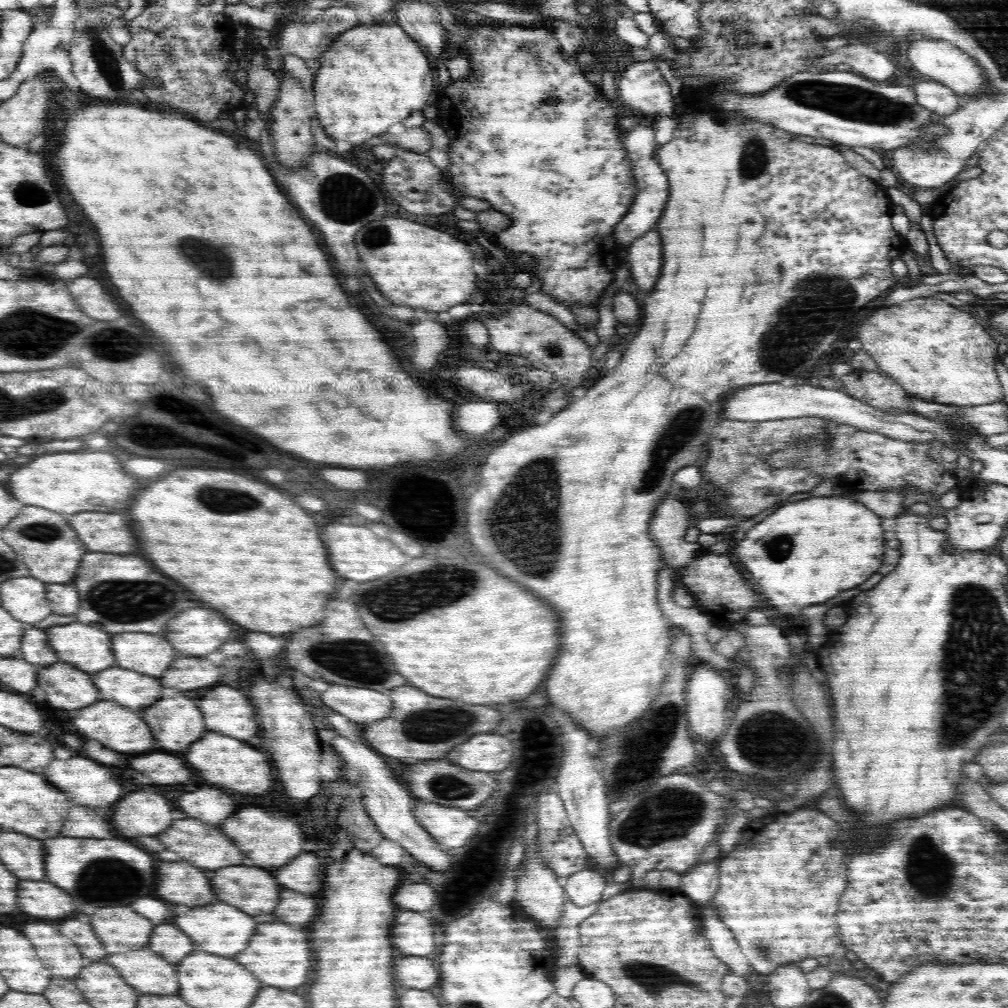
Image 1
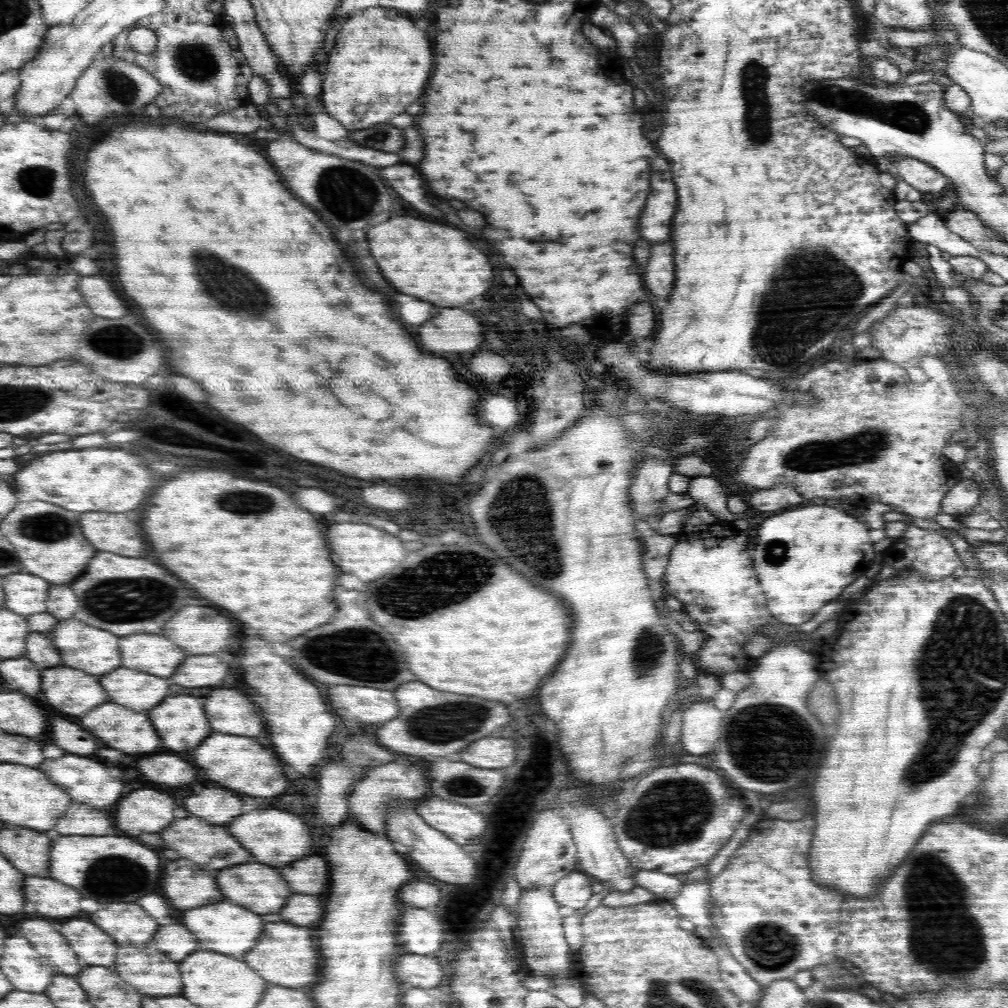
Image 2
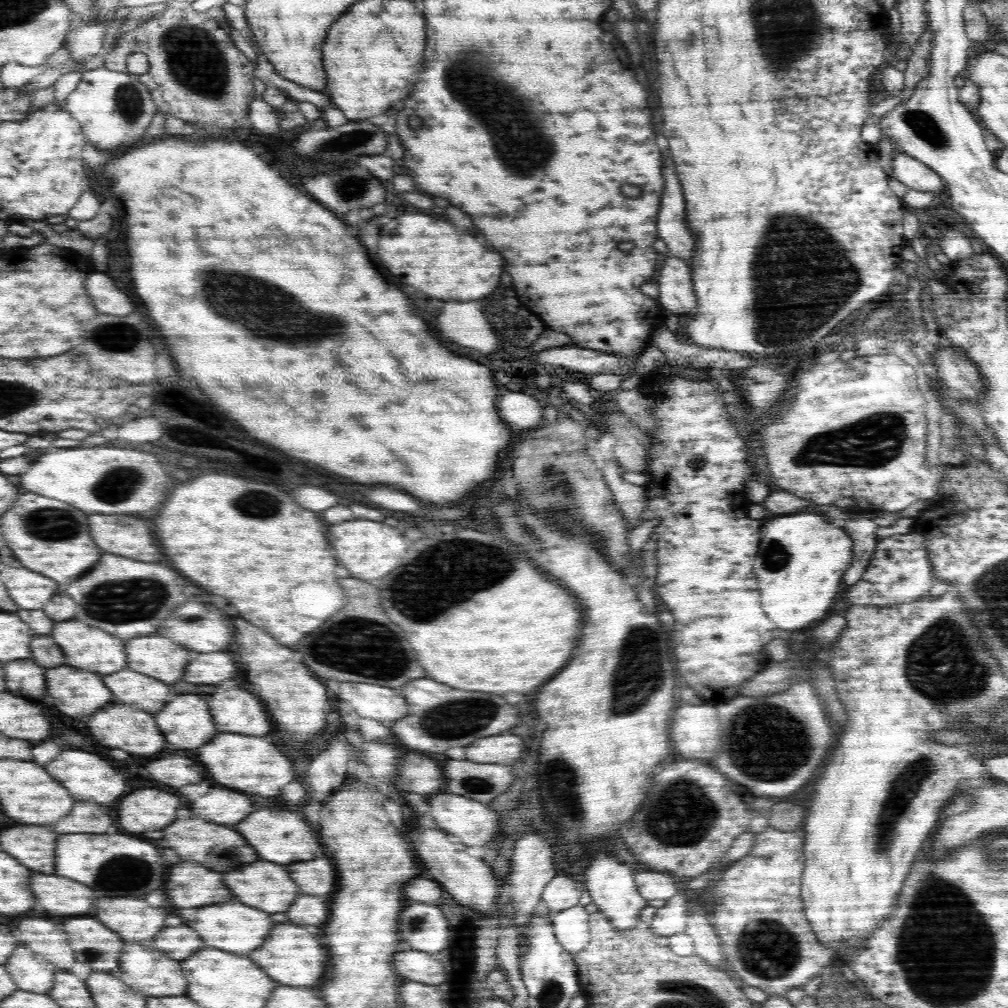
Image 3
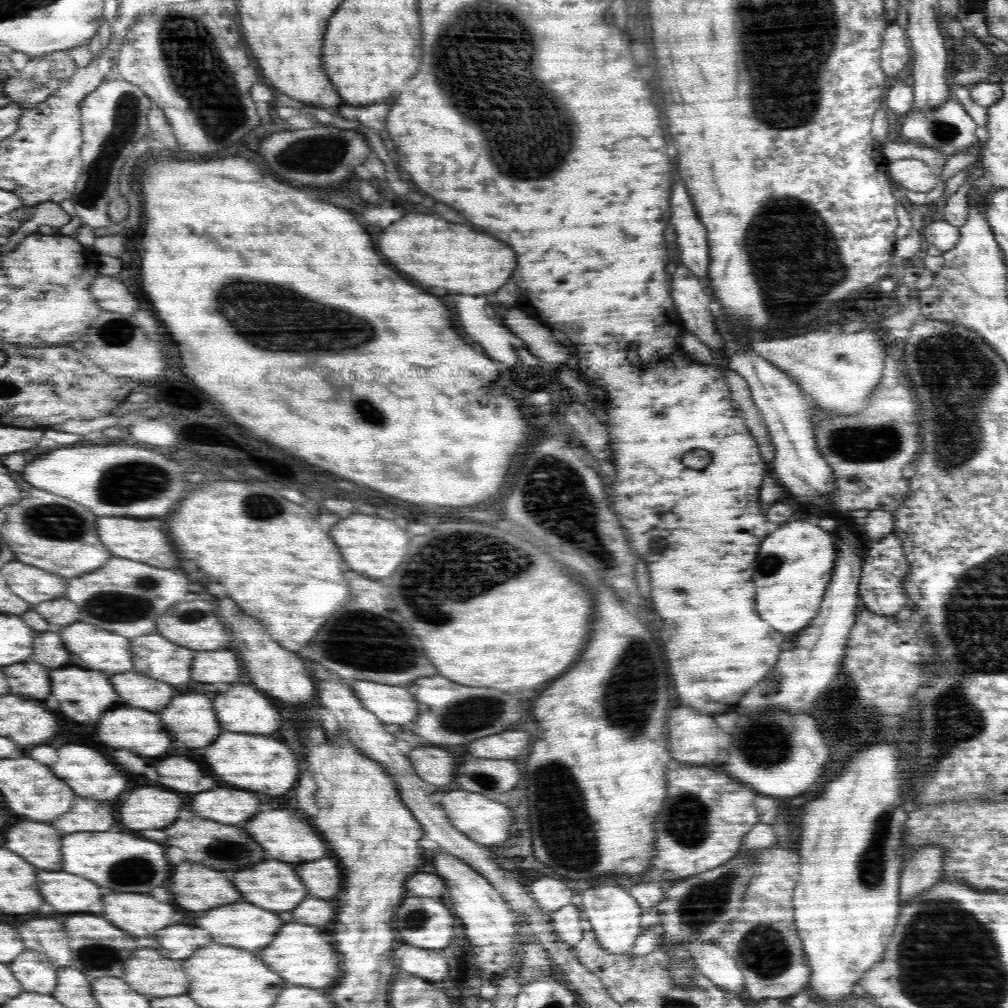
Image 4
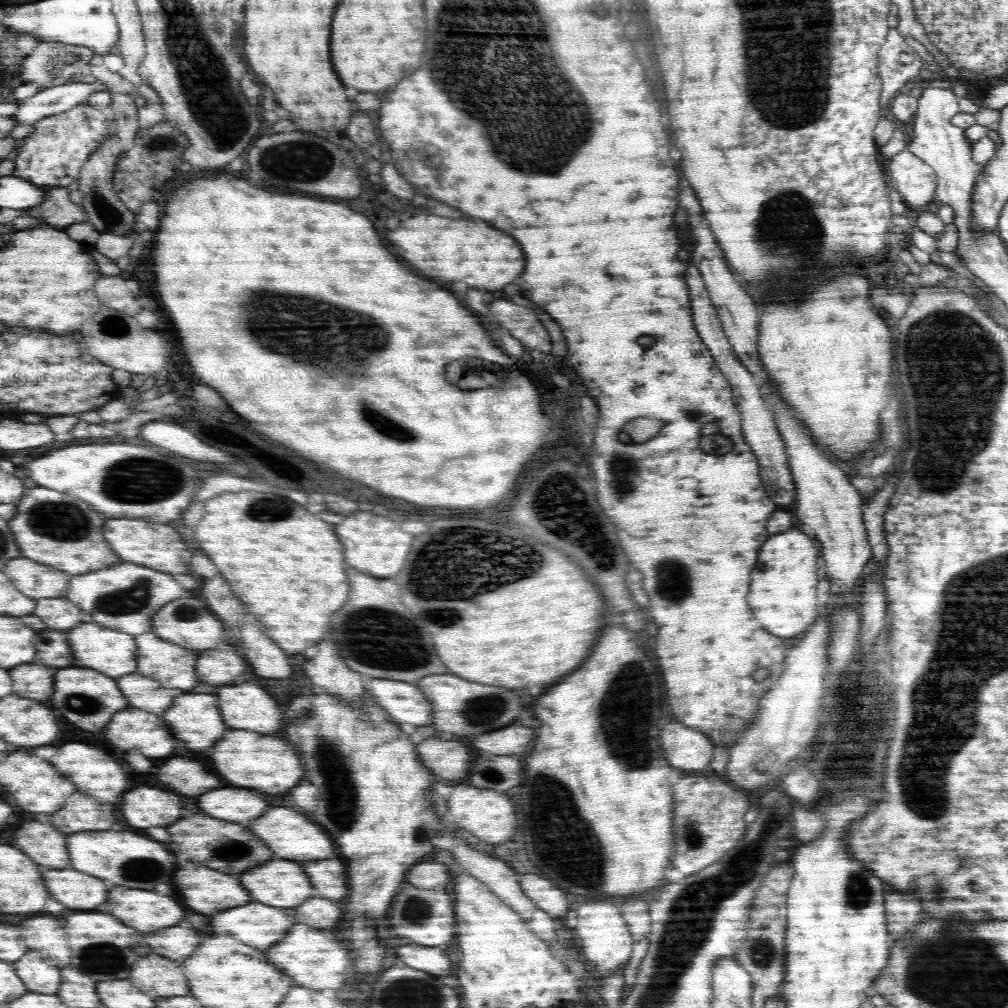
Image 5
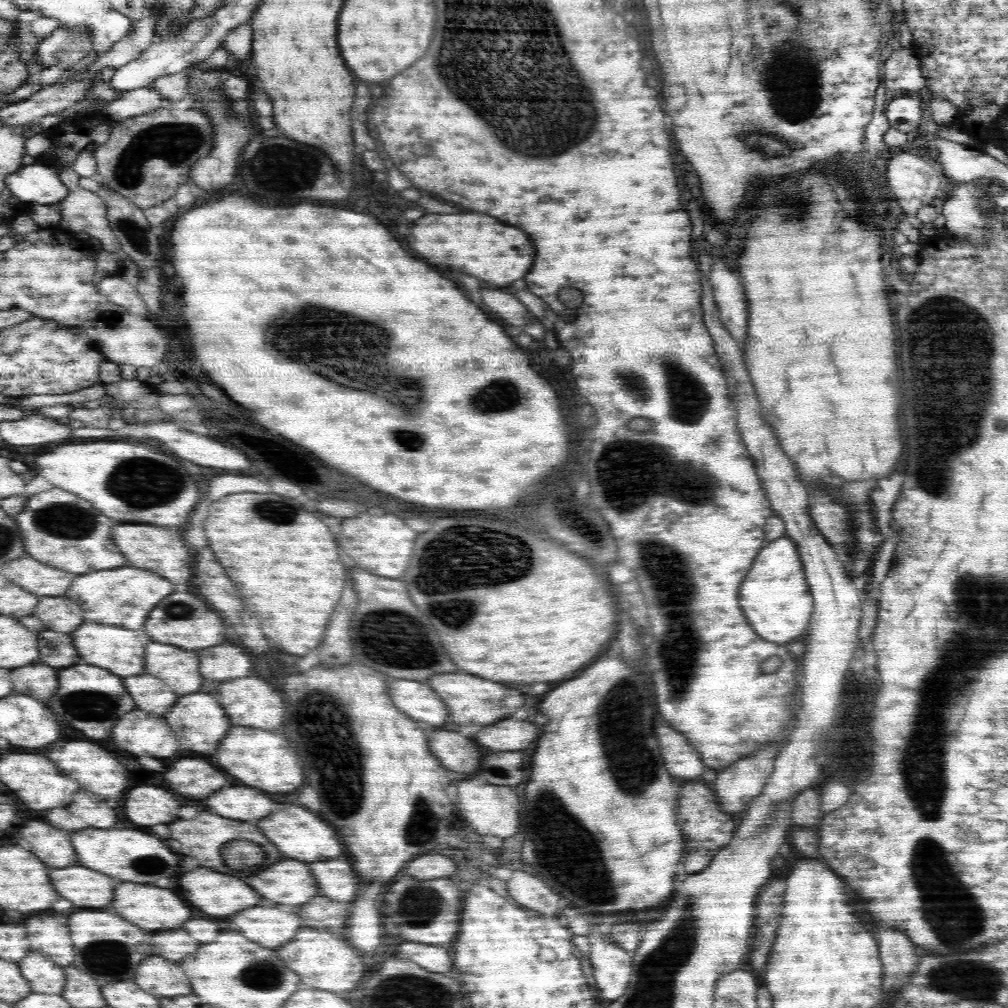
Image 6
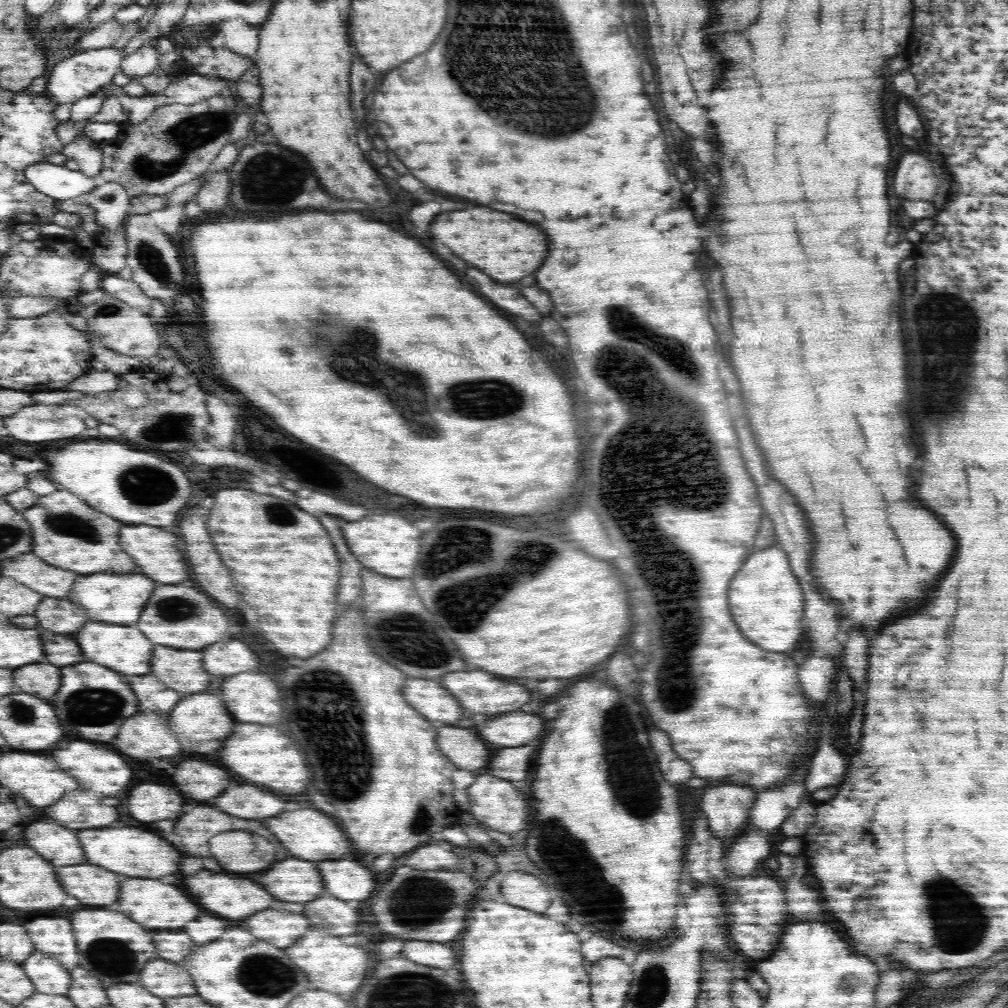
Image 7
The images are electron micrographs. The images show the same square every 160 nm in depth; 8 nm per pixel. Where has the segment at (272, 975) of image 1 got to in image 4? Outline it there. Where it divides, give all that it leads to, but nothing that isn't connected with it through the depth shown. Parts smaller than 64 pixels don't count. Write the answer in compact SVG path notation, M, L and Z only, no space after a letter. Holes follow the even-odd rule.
M290 922L268 944L268 948L260 950L260 958L282 978L286 978L290 984L300 984L300 986L310 986L310 988L324 988L332 984L336 978L342 976L340 972L340 956L334 950L332 936L316 930L314 926L304 926Z

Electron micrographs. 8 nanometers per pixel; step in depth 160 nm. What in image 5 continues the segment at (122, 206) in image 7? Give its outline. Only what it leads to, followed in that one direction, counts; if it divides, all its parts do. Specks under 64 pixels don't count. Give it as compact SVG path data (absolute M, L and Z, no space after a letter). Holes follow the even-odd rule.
M66 188L48 189L48 196L39 204L39 218L44 226L61 228L67 226L88 223L87 214L81 205L75 205L70 201L70 191Z

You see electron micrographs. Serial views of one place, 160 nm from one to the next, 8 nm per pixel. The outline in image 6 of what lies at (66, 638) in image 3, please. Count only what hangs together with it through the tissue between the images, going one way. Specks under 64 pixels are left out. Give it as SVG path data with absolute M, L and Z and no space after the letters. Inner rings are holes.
M86 622L72 632L72 642L74 642L74 646L80 654L80 660L86 662L86 664L106 668L106 670L110 670L118 676L132 676L132 674L142 674L144 672L146 646L138 640L136 632L130 632L130 630L118 628L118 626Z

